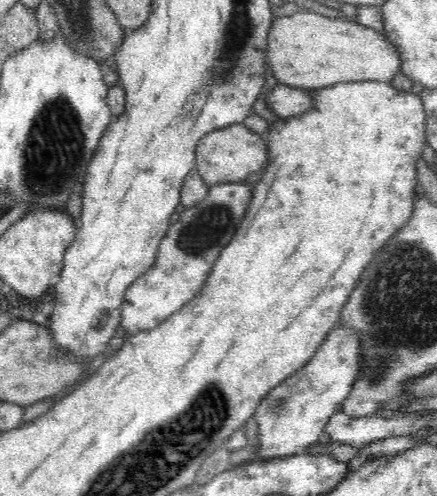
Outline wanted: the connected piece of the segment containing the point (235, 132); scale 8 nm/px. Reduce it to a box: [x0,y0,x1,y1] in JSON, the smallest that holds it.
[196,124,269,186]

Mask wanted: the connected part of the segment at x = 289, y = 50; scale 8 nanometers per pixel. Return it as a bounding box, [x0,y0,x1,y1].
[264,11,402,89]

